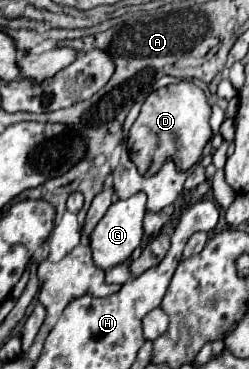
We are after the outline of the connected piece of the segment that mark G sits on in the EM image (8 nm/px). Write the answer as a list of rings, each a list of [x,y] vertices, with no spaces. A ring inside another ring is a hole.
[[[135,194],[127,200],[117,200],[109,206],[107,214],[101,218],[101,222],[95,226],[91,234],[91,250],[93,250],[93,262],[101,270],[111,270],[117,264],[123,264],[133,250],[141,244],[143,240],[143,216],[147,212],[145,208],[145,194]]]

